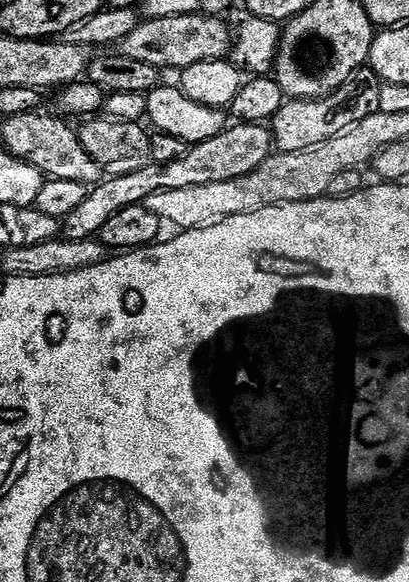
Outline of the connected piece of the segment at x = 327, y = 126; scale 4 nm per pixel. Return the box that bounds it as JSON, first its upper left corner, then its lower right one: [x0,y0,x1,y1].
[271,67,382,153]

